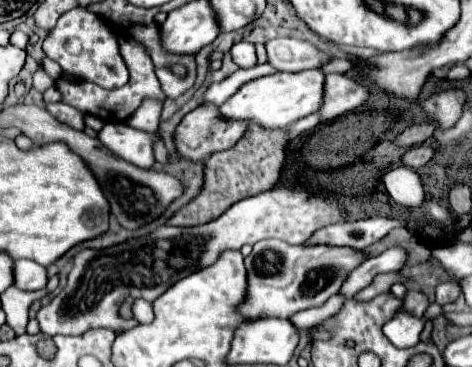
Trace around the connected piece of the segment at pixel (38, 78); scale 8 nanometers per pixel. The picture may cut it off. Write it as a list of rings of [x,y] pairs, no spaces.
[[[40,65],[39,69],[34,73],[33,76],[33,87],[39,92],[43,93],[49,87],[53,86],[53,84],[54,81],[46,73],[42,65]]]

